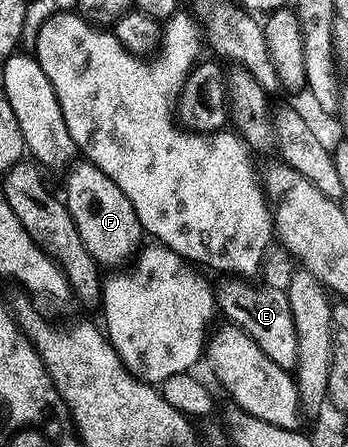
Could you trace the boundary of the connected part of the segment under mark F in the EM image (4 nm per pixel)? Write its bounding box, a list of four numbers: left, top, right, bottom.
[62,163,146,266]

